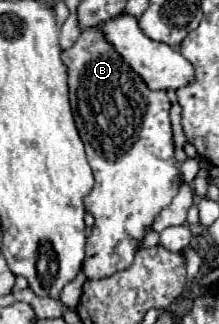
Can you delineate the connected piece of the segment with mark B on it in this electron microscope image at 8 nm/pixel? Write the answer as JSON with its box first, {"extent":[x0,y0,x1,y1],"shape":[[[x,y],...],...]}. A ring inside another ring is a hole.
{"extent":[61,27,183,279],"shape":[[[99,27],[83,29],[81,35],[79,35],[79,39],[77,39],[77,43],[75,43],[71,49],[67,49],[67,51],[61,53],[61,59],[63,59],[63,63],[65,63],[67,71],[69,71],[69,99],[71,99],[71,109],[73,109],[75,125],[77,125],[77,129],[79,129],[81,141],[85,143],[85,153],[87,153],[89,165],[91,165],[93,175],[95,175],[95,187],[93,187],[93,191],[85,197],[85,209],[95,217],[95,225],[93,225],[91,237],[87,239],[83,273],[85,273],[87,279],[103,279],[103,277],[109,277],[109,275],[113,275],[113,273],[117,273],[117,271],[123,271],[123,269],[131,267],[131,263],[133,263],[133,259],[135,259],[135,253],[139,251],[141,239],[151,231],[151,225],[153,225],[155,215],[159,215],[159,211],[165,209],[165,207],[173,201],[173,197],[177,195],[177,191],[179,191],[179,187],[181,187],[181,183],[183,183],[181,177],[179,177],[179,175],[181,175],[181,173],[179,173],[181,163],[179,163],[179,161],[175,159],[175,155],[173,155],[173,139],[171,139],[171,123],[169,123],[169,107],[171,107],[171,103],[169,103],[165,91],[151,91],[151,89],[143,83],[143,79],[141,79],[135,71],[131,71],[131,67],[119,57],[119,53],[103,39],[103,33],[99,31]]]}

